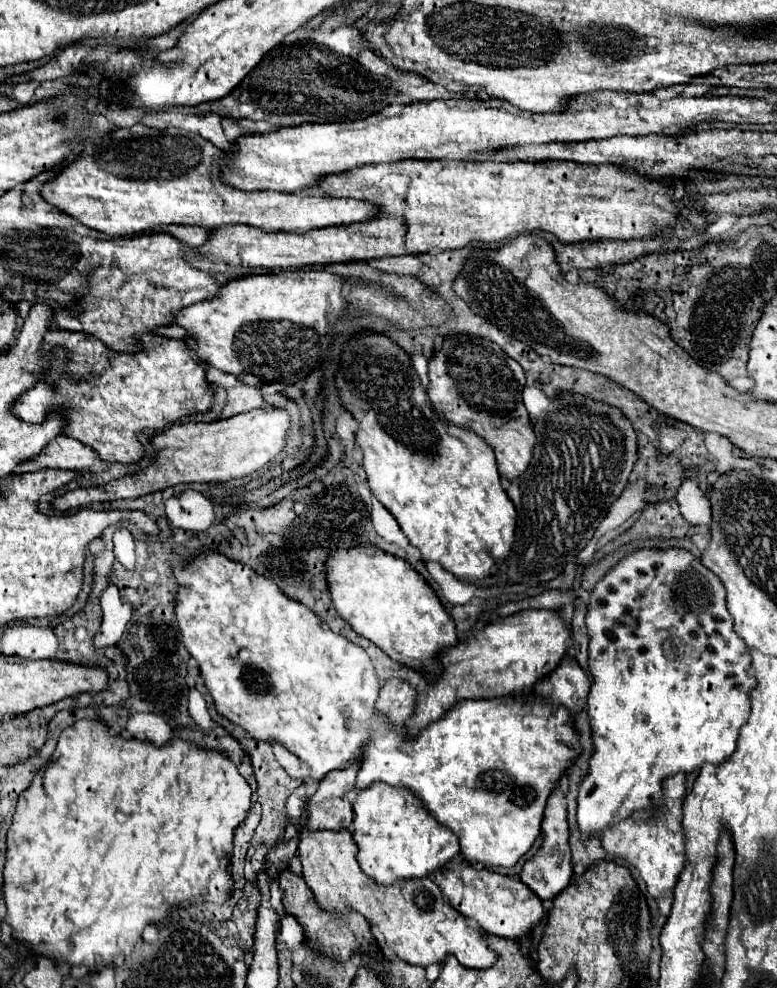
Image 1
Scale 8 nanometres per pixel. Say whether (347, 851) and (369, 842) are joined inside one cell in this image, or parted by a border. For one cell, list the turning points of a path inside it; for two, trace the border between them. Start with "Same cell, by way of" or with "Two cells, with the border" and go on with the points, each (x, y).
Two cells, with the border (351, 828), (359, 848), (357, 855), (359, 865), (377, 883), (393, 884), (405, 879), (431, 877)

